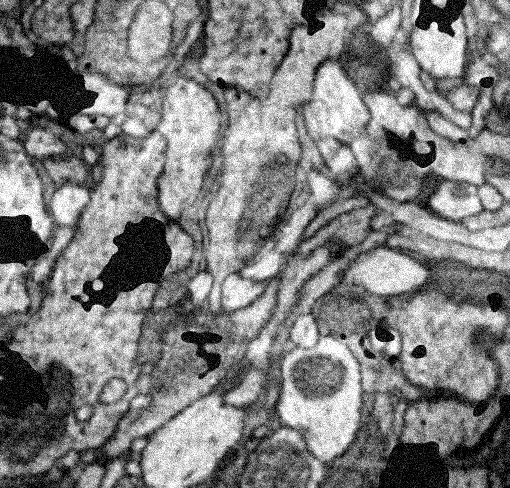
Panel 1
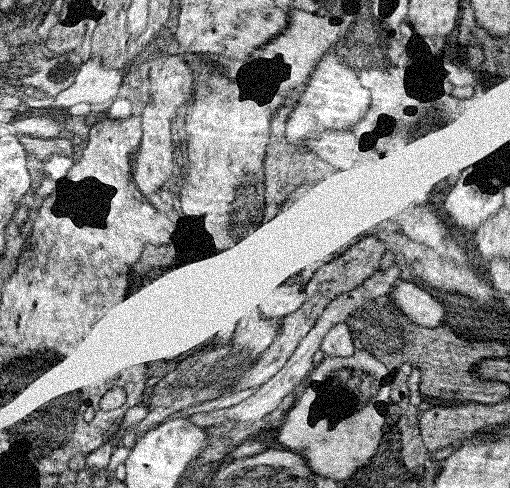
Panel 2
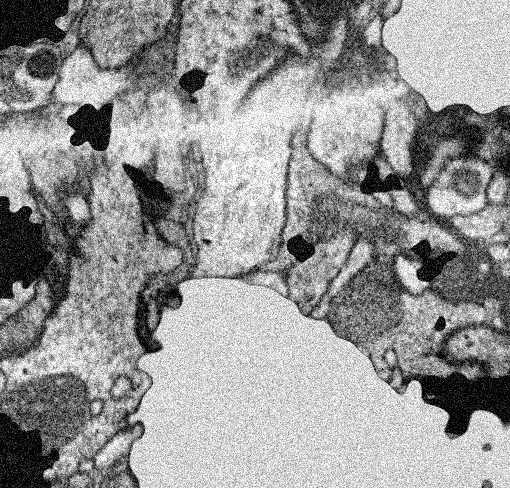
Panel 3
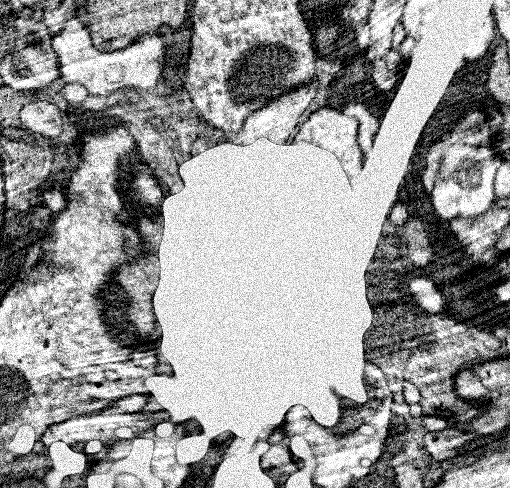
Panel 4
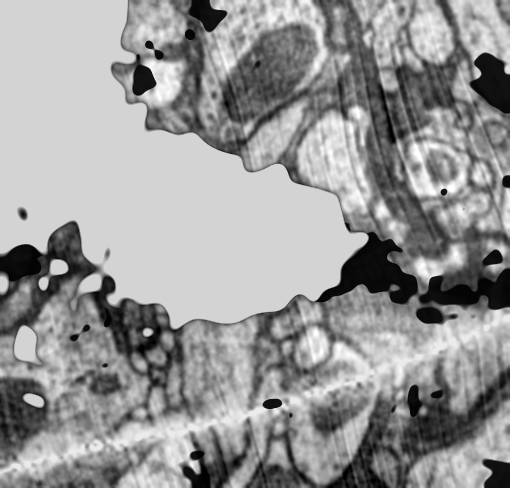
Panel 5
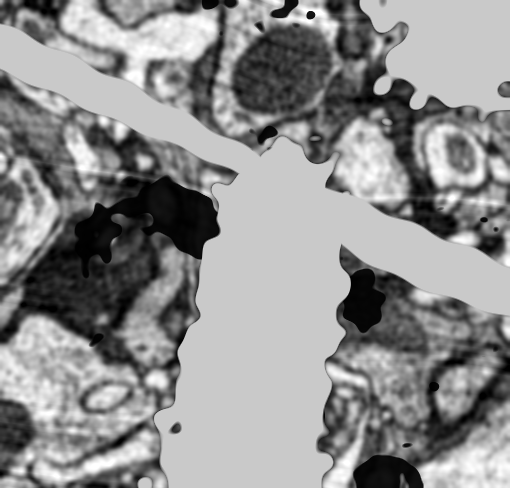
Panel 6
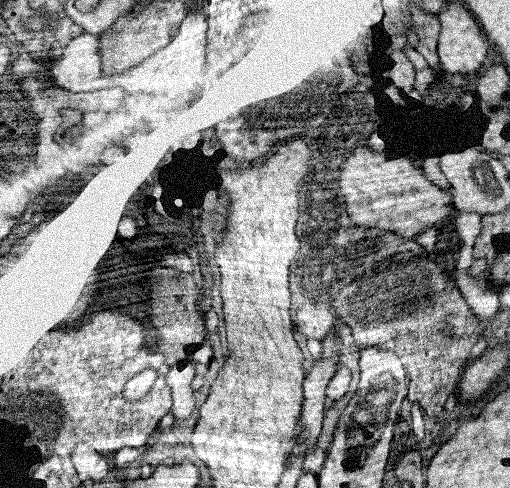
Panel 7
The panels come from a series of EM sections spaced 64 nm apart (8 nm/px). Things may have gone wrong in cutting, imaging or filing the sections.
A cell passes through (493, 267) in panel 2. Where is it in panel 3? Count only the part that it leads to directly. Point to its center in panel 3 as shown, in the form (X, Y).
(499, 253)

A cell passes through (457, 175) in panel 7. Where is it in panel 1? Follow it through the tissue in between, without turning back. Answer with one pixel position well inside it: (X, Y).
(455, 201)

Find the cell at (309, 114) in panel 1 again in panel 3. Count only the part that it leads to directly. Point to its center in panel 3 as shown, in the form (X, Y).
(347, 134)

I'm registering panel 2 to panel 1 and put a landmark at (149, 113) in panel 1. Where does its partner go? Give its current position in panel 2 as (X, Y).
(133, 94)

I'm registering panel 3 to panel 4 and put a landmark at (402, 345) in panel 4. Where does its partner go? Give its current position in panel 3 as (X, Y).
(393, 323)

